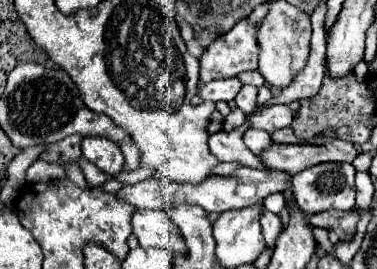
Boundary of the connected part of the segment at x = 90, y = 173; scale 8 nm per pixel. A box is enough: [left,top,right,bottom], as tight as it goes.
[78,156,110,186]

